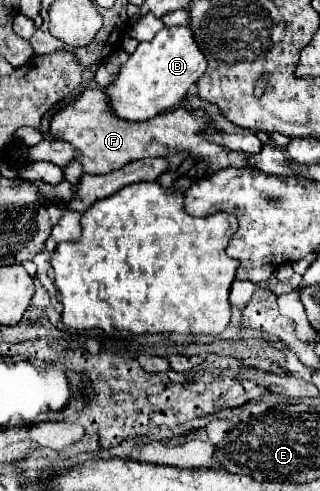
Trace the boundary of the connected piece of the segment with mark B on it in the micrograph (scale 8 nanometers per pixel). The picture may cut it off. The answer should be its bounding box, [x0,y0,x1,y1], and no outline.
[105,27,205,121]

